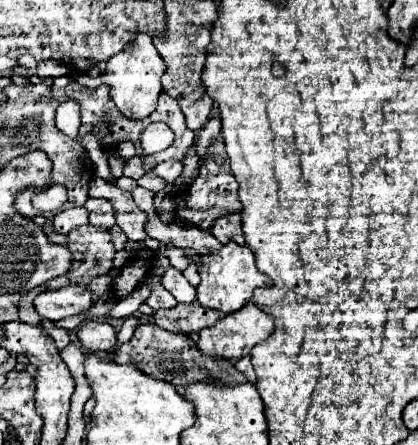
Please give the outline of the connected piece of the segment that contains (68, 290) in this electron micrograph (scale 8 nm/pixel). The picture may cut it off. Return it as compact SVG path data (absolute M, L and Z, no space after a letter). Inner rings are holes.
M68 285L56 291L44 291L34 299L36 311L50 321L84 313L92 305L92 291L82 285Z

